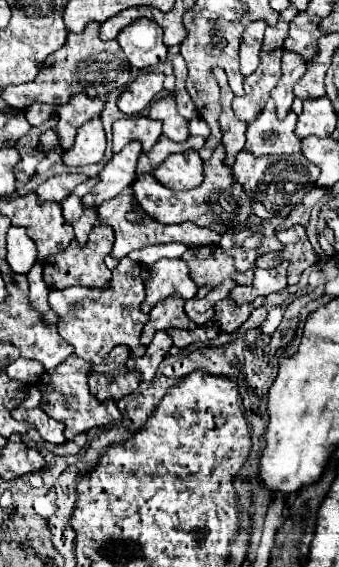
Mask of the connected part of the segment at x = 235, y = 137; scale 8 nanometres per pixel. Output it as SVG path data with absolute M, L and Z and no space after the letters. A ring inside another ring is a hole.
M221 67L215 69L215 77L219 81L219 87L221 87L221 105L223 105L223 113L221 113L221 131L223 131L223 145L227 149L227 159L225 163L231 167L235 163L235 155L245 147L245 129L247 129L247 123L237 119L233 115L233 109L231 109L231 101L233 101L233 91L227 83L227 75Z

